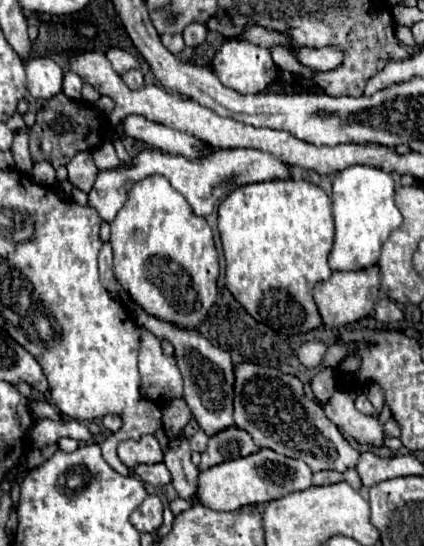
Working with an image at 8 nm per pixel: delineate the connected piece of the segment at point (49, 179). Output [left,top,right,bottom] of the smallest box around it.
[30,162,56,186]

